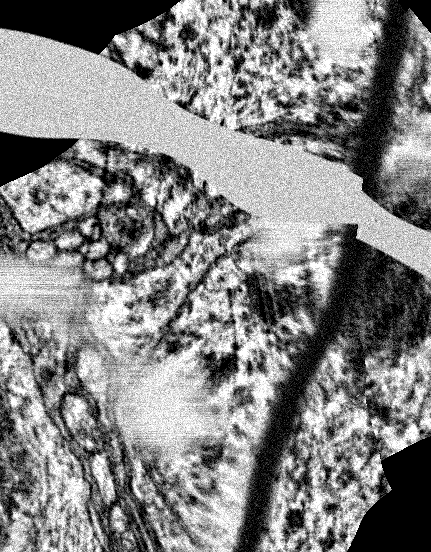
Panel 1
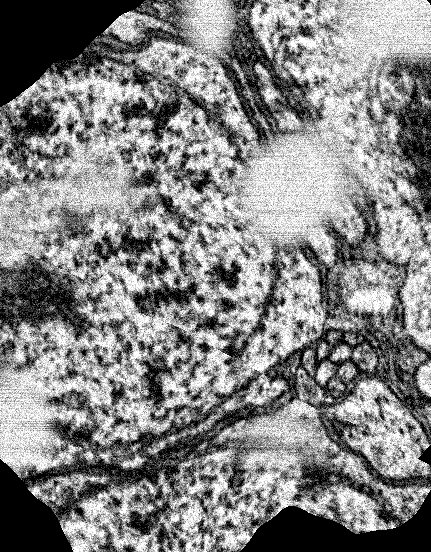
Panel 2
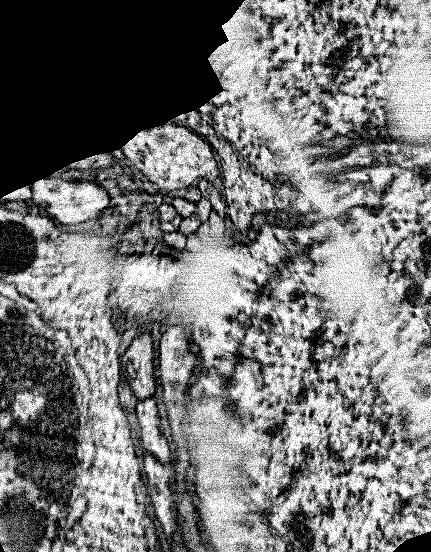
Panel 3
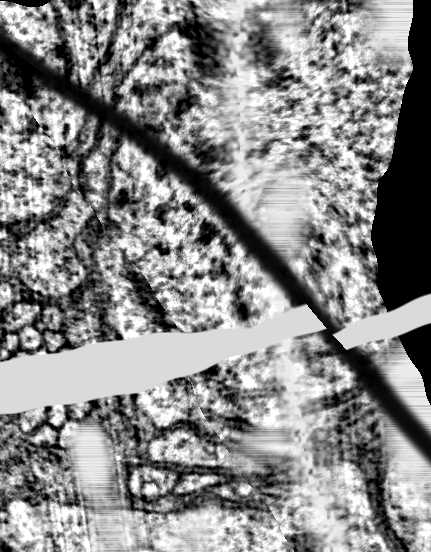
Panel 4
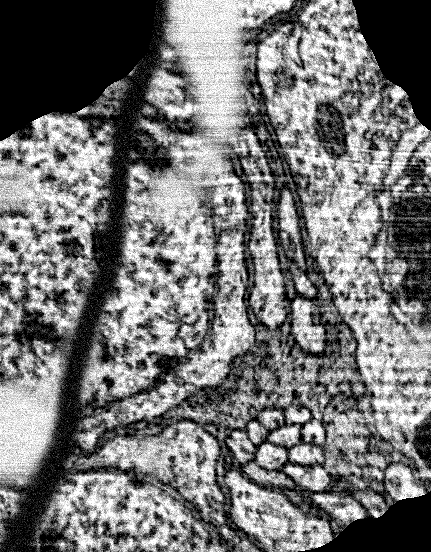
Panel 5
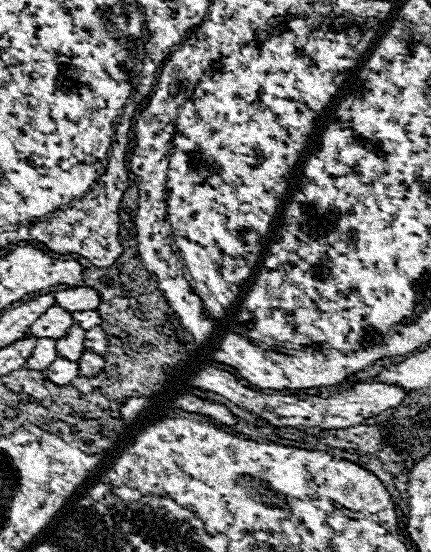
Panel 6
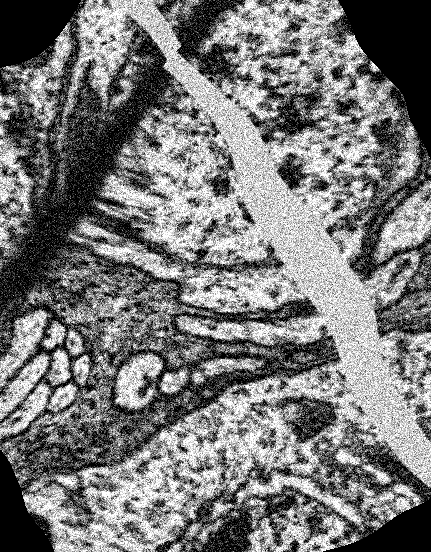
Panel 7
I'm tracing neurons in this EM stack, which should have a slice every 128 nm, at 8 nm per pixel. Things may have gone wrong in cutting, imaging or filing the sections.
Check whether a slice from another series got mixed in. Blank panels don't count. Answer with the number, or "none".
none

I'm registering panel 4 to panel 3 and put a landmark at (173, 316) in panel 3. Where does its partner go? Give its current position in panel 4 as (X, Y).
(133, 446)

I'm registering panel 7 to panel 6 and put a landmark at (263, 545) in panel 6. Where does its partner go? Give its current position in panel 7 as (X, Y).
(357, 457)

